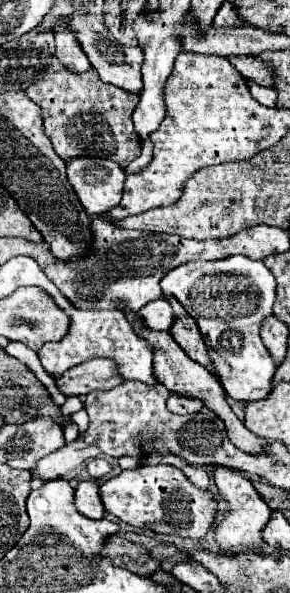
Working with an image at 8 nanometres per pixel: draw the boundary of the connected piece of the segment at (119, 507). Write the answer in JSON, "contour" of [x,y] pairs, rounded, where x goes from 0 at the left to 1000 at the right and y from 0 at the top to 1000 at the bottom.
{"contour":[[[493,782],[466,793],[424,793],[410,803],[348,816],[348,843],[376,867],[403,870],[445,887],[672,911],[721,897],[748,870],[748,840],[721,826],[672,823],[672,816],[659,816],[659,809],[645,809],[617,789],[583,782]]]}

